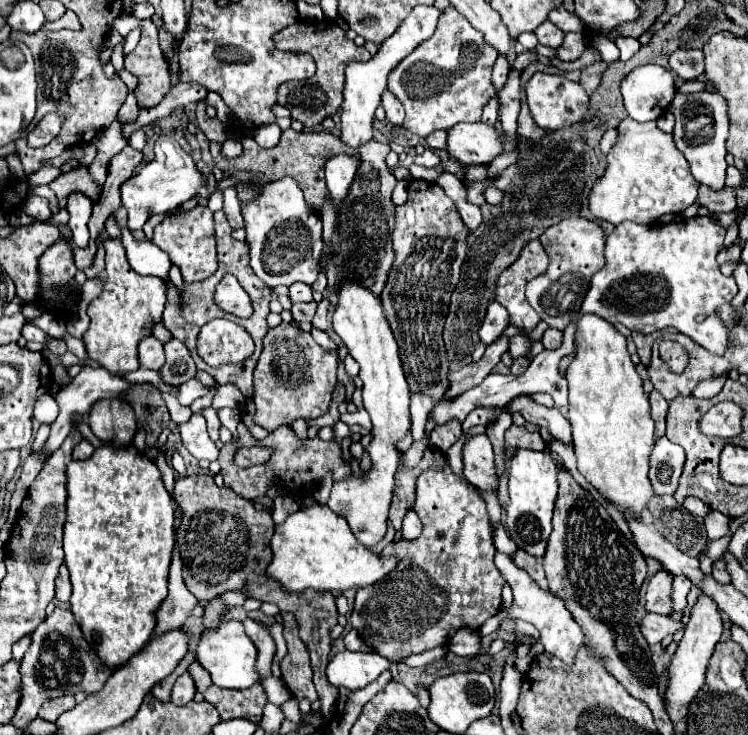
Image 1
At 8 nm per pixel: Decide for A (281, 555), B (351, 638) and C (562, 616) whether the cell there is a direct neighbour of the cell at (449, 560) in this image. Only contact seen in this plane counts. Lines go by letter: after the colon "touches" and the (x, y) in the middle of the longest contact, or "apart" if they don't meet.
A: touches (388, 574)
B: touches (363, 637)
C: touches (496, 567)

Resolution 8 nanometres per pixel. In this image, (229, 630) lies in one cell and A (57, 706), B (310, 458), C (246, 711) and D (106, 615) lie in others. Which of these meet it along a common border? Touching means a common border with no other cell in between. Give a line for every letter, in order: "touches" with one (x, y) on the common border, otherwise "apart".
A: apart
B: apart
C: touches (218, 684)
D: apart

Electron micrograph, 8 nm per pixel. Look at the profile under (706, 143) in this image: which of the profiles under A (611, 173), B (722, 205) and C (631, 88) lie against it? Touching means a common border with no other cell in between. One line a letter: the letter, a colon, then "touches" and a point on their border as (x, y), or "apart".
A: touches (685, 158)
B: touches (711, 187)
C: touches (671, 100)

